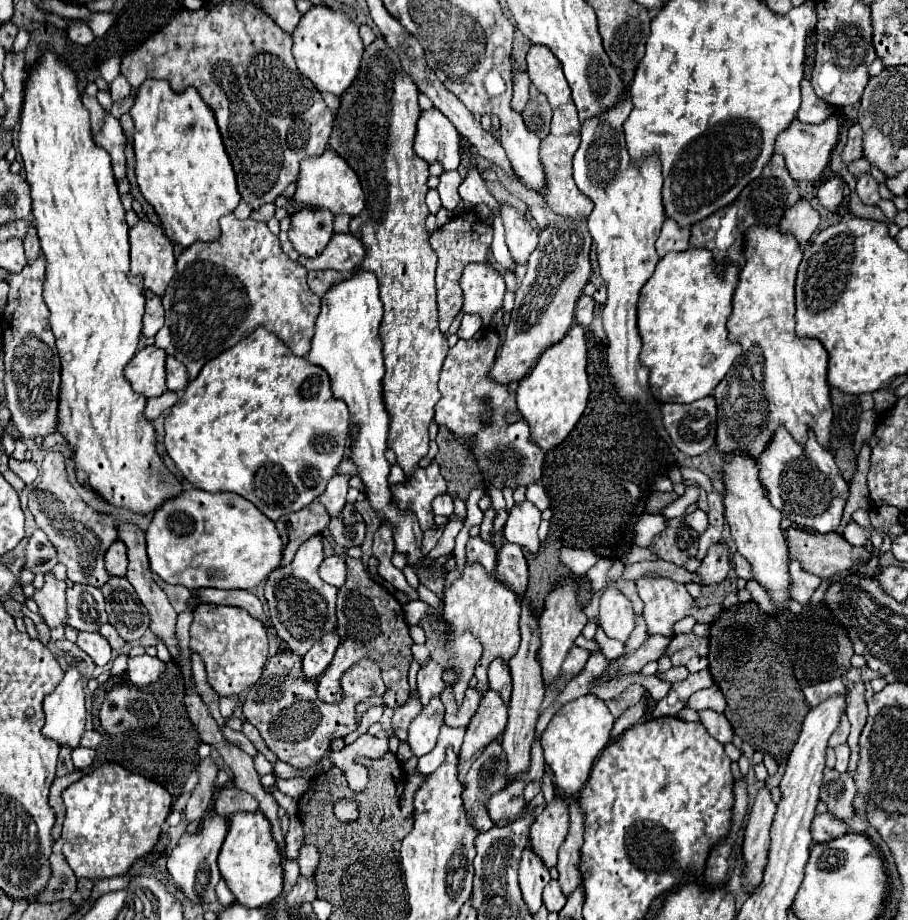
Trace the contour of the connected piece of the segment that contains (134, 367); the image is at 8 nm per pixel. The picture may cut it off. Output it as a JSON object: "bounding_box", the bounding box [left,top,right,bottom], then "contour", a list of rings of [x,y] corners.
{"bounding_box":[126,345,166,397],"contour":[[[154,345],[138,351],[126,367],[126,379],[136,393],[144,397],[158,397],[166,391],[166,353]]]}

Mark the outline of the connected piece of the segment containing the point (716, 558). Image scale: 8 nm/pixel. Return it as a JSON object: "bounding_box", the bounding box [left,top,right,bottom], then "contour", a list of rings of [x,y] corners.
{"bounding_box":[698,543,730,585],"contour":[[[714,543],[706,557],[702,559],[700,567],[698,567],[698,575],[702,579],[704,585],[714,585],[714,583],[720,583],[726,579],[728,571],[730,571],[730,551],[728,551],[728,545],[726,543]]]}

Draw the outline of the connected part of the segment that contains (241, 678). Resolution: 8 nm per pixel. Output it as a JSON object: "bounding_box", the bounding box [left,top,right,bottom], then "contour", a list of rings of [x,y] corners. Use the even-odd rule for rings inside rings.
{"bounding_box":[190,605,268,695],"contour":[[[198,605],[190,625],[190,649],[204,659],[208,683],[218,695],[238,695],[260,679],[268,659],[268,635],[264,623],[246,613],[246,609]]]}

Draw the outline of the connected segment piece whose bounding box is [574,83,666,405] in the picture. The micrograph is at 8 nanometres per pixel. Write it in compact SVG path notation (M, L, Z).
M626 83L626 95L618 101L618 105L582 123L582 143L574 153L574 181L578 189L594 201L594 211L588 217L588 229L598 249L602 279L608 285L602 321L608 339L610 377L618 389L618 395L626 401L634 401L638 405L658 405L648 389L648 371L638 359L642 341L636 325L636 301L640 289L652 277L658 263L654 243L666 219L662 209L662 169L658 157L642 157L642 161L630 159L622 129L622 123L630 111L630 83Z

